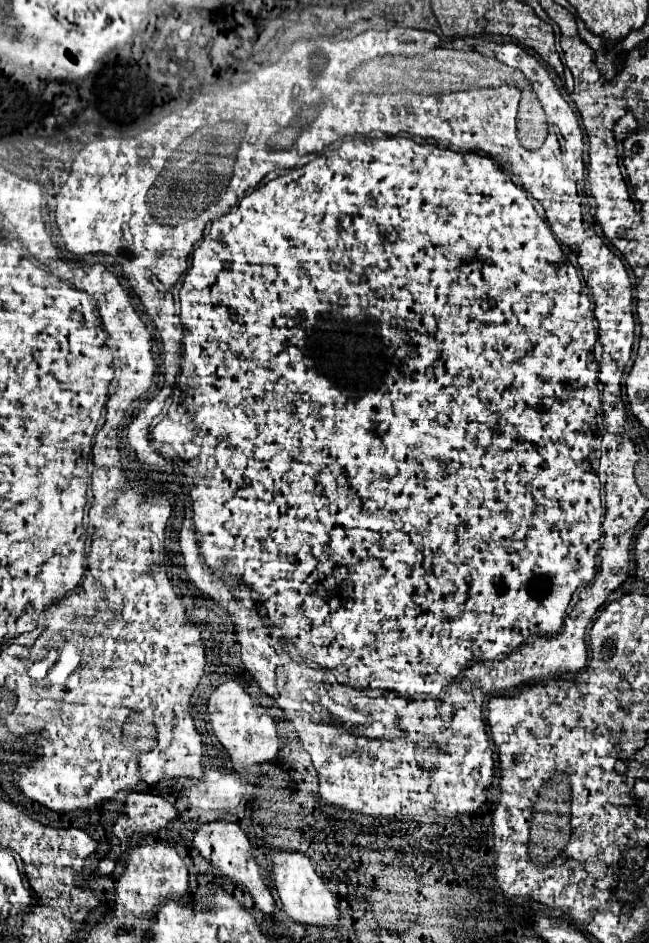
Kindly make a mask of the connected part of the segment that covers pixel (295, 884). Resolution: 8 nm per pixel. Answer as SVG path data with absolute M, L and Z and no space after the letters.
M274 853L272 863L274 863L272 883L274 889L278 891L286 915L302 925L336 927L336 897L328 889L328 885L320 879L310 859L304 853Z

